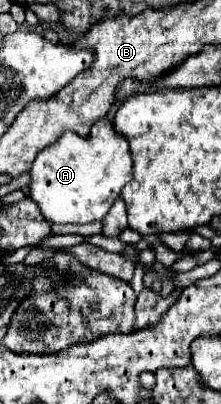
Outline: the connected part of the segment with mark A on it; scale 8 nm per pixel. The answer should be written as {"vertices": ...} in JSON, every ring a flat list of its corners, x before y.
{"vertices":[[109,115,93,125,89,137,65,133,59,141,43,149,31,167,29,197,39,205,49,223,91,223,101,221,113,201,121,195,123,185,131,179,129,141,115,133]]}

